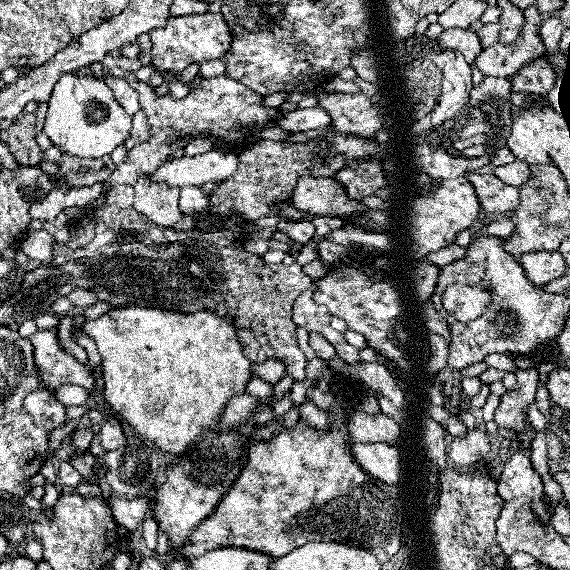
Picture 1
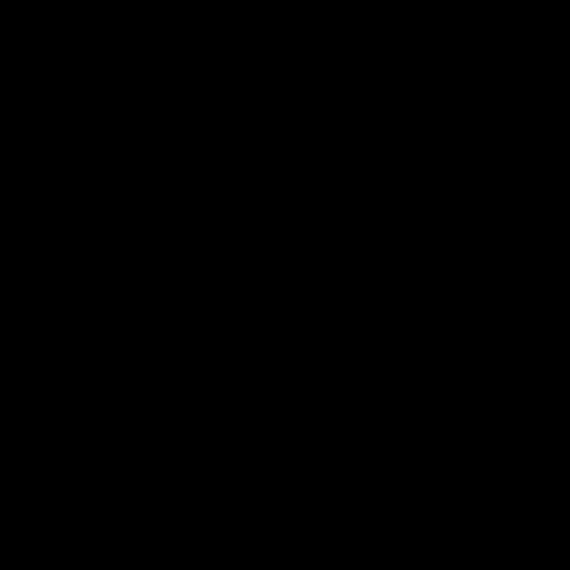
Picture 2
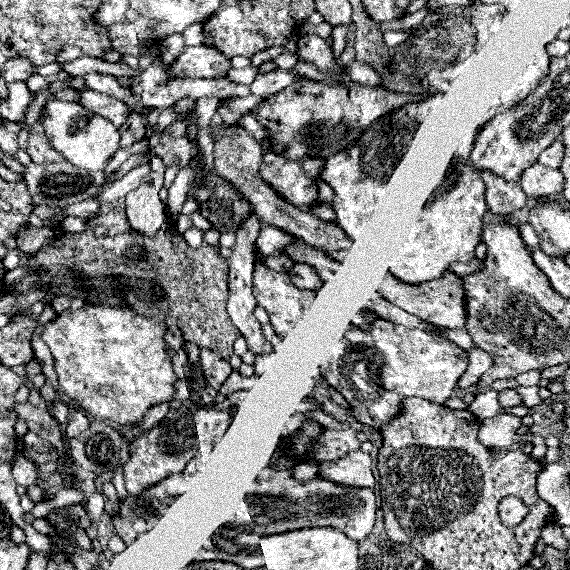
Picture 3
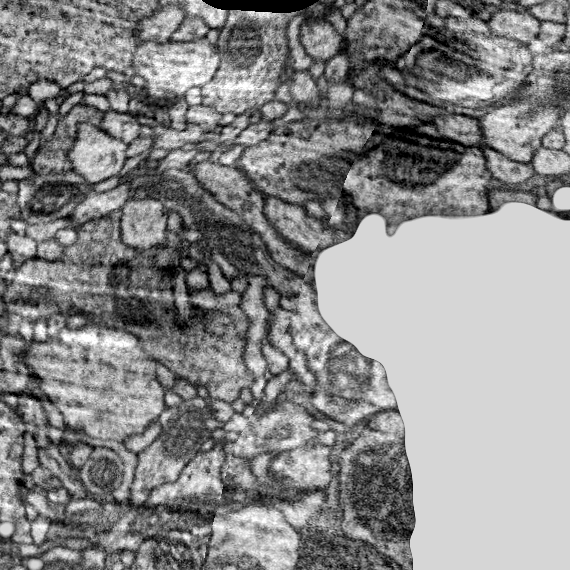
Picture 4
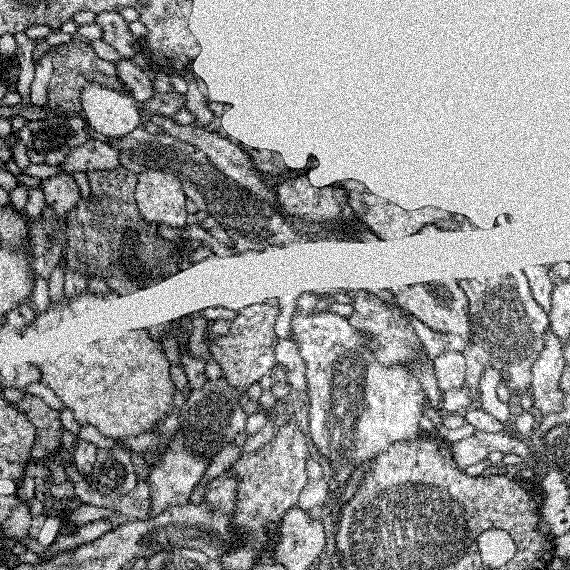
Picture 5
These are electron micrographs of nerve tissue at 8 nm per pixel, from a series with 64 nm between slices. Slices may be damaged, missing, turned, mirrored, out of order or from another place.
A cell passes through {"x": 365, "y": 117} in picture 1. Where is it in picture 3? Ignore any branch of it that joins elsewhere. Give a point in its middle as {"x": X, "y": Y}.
{"x": 311, "y": 48}

